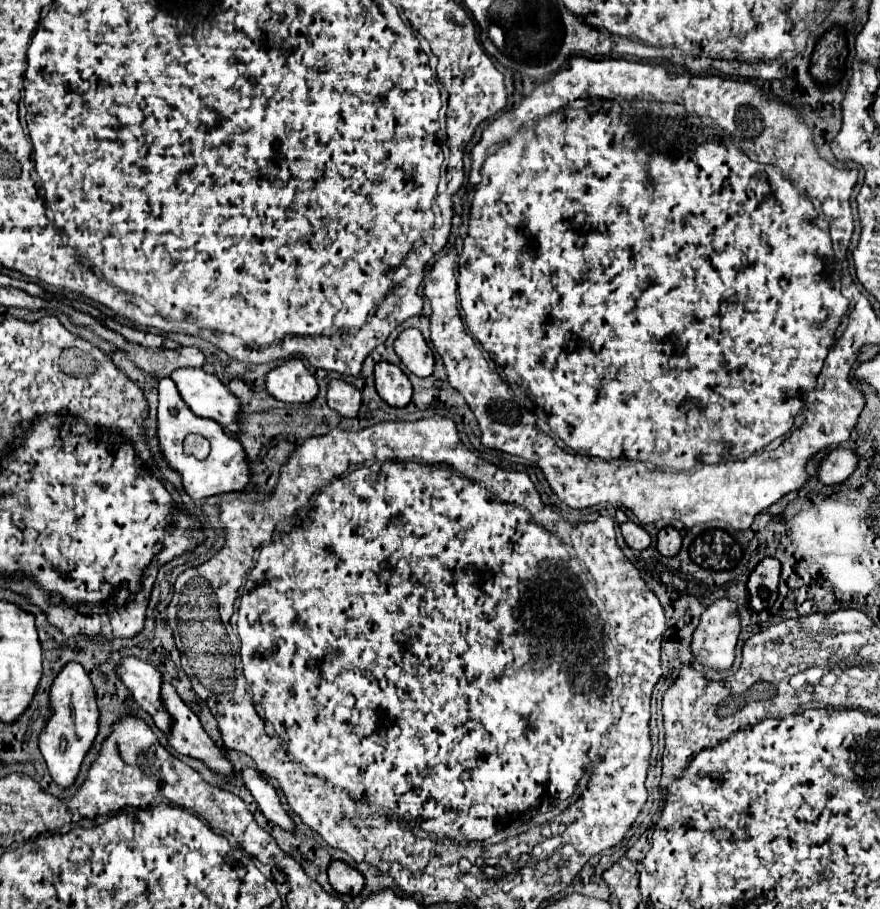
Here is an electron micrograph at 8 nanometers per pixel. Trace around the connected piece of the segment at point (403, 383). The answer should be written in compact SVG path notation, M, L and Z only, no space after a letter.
M379 362L375 366L375 386L389 406L403 408L411 402L411 382L395 364Z

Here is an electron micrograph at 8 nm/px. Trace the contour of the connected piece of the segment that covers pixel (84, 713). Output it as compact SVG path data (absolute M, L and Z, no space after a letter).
M69 662L55 678L51 688L51 710L53 716L39 736L39 748L47 762L51 778L61 788L69 788L75 782L83 758L93 746L93 740L99 732L99 708L95 702L95 688L81 664Z

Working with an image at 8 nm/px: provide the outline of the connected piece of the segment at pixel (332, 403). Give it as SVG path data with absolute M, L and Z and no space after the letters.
M331 380L327 392L327 404L345 418L355 418L361 406L361 392L345 380Z

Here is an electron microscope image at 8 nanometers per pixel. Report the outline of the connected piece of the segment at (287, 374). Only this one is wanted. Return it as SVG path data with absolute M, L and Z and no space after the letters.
M291 358L283 366L271 370L265 386L273 398L289 404L311 402L319 392L313 374L305 368L301 358Z

